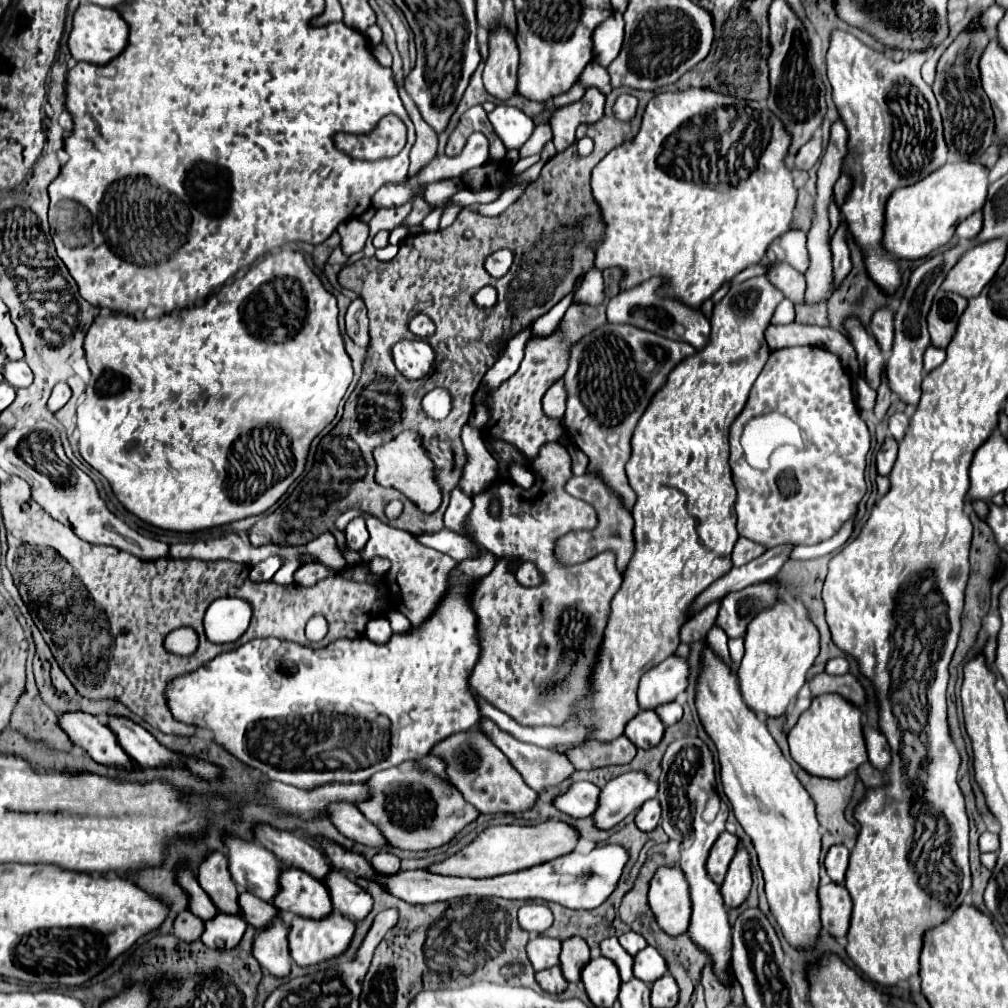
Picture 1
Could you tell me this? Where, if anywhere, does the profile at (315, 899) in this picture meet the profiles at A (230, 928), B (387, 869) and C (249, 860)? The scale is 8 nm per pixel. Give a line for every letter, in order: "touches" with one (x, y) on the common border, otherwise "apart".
A: apart
B: apart
C: touches (278, 885)

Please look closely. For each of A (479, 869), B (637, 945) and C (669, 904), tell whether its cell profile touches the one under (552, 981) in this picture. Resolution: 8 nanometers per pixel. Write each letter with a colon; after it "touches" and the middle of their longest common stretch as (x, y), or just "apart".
A: apart
B: apart
C: apart

